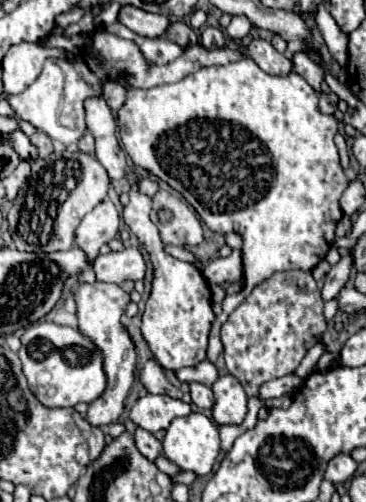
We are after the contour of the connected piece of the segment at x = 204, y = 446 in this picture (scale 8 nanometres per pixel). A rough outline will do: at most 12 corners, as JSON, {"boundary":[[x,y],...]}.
{"boundary":[[201,412],[175,418],[165,458],[199,476],[221,448],[217,424]]}

